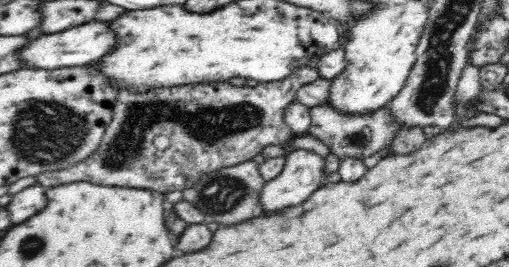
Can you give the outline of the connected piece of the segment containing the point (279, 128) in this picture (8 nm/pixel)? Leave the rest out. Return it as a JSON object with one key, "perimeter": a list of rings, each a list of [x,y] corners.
{"perimeter":[[[306,64],[285,80],[255,87],[217,82],[156,88],[143,94],[121,89],[95,156],[65,170],[45,172],[37,176],[37,182],[41,186],[57,186],[85,180],[105,186],[149,188],[165,194],[190,189],[207,173],[251,160],[263,154],[267,146],[288,148],[295,133],[285,124],[284,110],[301,87],[319,78],[317,66]]]}

